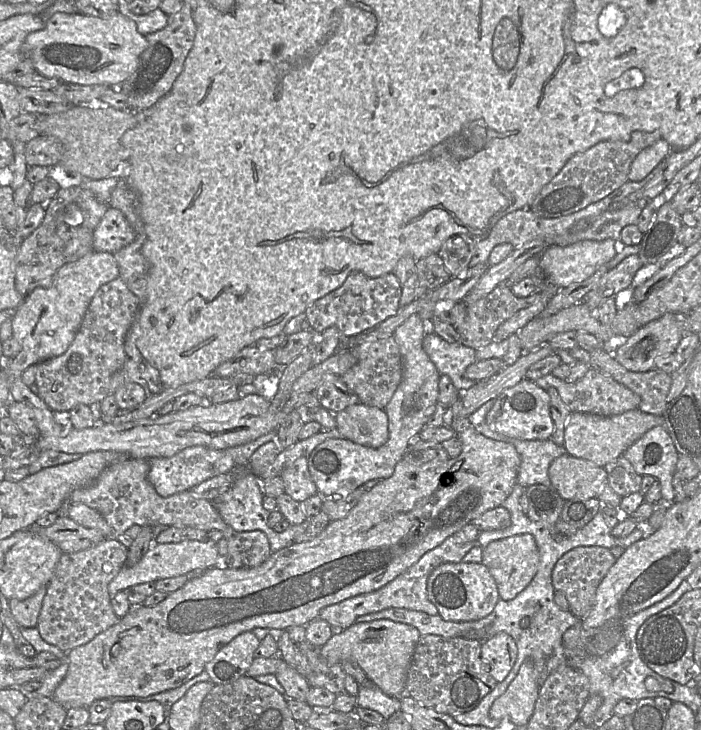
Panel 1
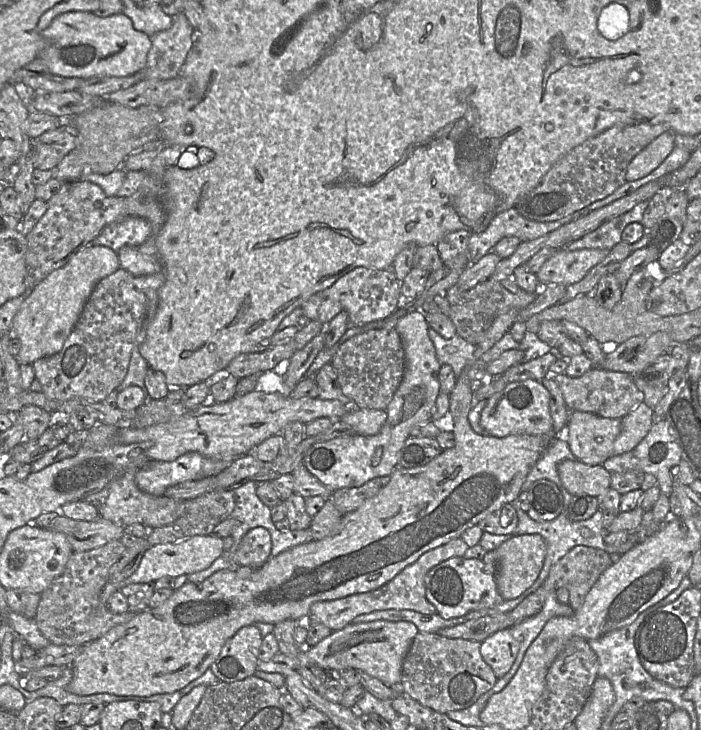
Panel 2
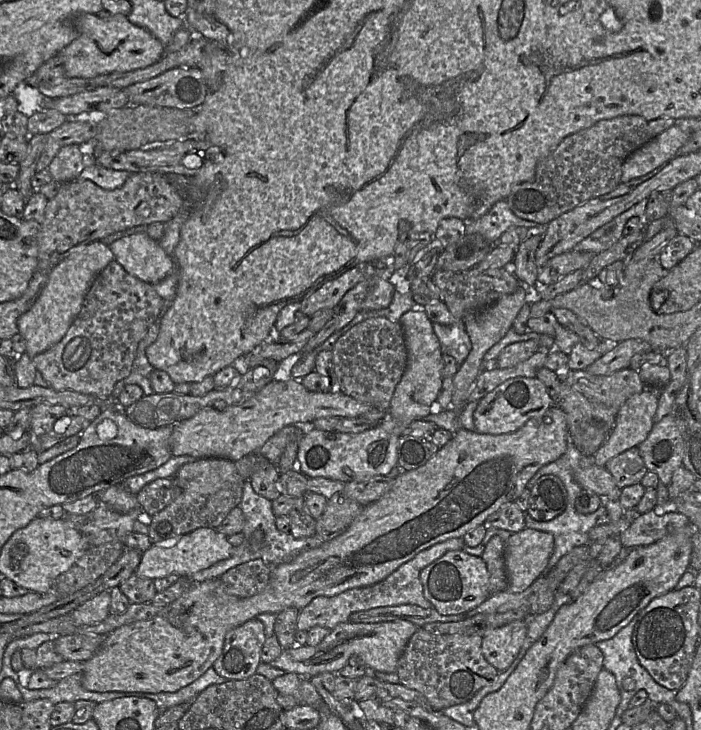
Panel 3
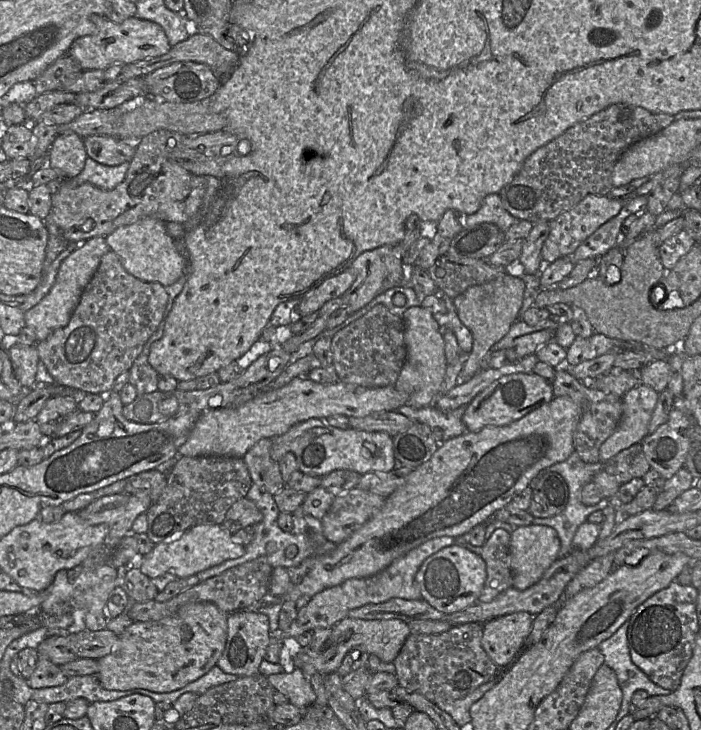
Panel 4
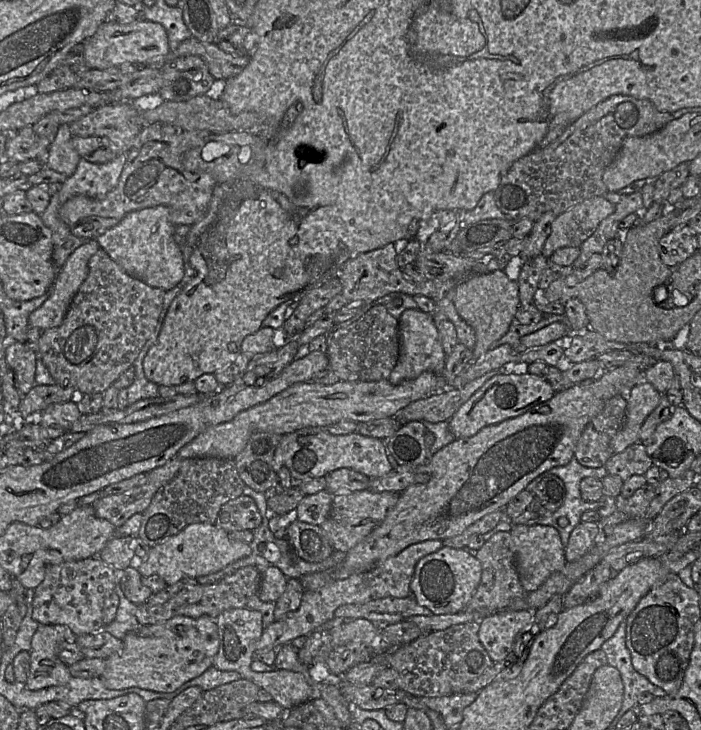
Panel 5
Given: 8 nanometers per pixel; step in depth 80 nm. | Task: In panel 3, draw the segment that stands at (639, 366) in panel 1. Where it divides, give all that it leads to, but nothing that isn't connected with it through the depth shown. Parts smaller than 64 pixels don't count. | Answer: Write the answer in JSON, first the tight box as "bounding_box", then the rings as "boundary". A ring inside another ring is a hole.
{"bounding_box":[585,339,653,375],"boundary":[[[628,339],[617,343],[611,350],[589,365],[585,370],[593,375],[610,375],[629,368],[631,358],[653,350],[651,345],[640,339]]]}

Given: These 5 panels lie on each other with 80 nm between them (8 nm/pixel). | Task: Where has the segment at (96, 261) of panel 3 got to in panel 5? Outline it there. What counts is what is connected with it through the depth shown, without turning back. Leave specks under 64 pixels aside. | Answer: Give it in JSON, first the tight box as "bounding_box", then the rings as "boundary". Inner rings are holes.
{"bounding_box":[29,239,100,331],"boundary":[[[90,239],[70,254],[56,276],[52,294],[29,315],[30,326],[43,331],[62,323],[72,299],[88,276],[90,258],[100,248],[96,239]]]}

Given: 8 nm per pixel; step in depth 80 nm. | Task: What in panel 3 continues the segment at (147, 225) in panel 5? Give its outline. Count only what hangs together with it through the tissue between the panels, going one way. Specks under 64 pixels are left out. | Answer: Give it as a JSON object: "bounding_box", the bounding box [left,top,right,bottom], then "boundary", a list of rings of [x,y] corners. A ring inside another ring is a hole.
{"bounding_box":[109,232,176,286],"boundary":[[[144,232],[120,238],[109,248],[128,274],[152,286],[169,276],[176,267],[174,259]]]}

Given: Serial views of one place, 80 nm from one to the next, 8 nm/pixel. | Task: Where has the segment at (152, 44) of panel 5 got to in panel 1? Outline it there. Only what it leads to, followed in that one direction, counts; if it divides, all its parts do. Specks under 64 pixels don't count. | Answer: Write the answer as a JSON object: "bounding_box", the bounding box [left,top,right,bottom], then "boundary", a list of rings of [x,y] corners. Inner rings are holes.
{"bounding_box":[23,11,147,90],"boundary":[[[119,11],[106,18],[80,12],[56,12],[49,17],[43,29],[29,33],[23,44],[26,57],[31,58],[39,74],[60,79],[65,83],[108,85],[112,86],[113,90],[118,90],[118,87],[137,70],[140,55],[147,47],[146,36],[138,32],[136,23]]]}

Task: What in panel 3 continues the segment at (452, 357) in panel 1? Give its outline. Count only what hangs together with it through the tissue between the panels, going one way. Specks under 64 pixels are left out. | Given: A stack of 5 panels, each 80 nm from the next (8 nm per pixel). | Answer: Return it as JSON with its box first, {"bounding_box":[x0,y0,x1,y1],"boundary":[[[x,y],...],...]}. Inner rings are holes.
{"bounding_box":[433,321,472,366],"boundary":[[[454,321],[447,326],[434,322],[433,329],[440,342],[442,354],[452,356],[459,366],[462,365],[472,349],[464,323]]]}

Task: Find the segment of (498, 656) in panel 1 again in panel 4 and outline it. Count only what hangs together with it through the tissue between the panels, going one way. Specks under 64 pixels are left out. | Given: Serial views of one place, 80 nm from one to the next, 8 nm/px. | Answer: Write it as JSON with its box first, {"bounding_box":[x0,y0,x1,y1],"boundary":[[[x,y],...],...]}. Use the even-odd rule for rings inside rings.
{"bounding_box":[482,612,533,668],"boundary":[[[516,612],[483,624],[482,648],[499,668],[508,666],[525,648],[533,617],[528,612]]]}

